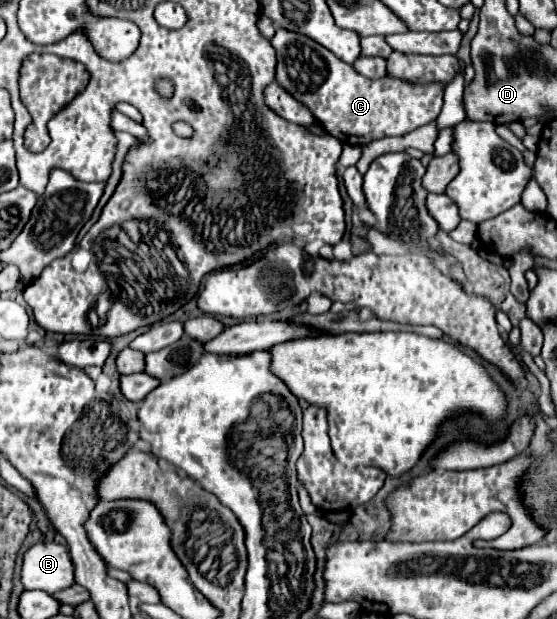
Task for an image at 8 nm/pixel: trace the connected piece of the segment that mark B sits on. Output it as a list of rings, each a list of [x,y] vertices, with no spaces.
[[[38,542],[24,552],[20,580],[24,590],[46,590],[54,594],[60,588],[40,586],[72,586],[74,570],[66,546],[58,542]]]

